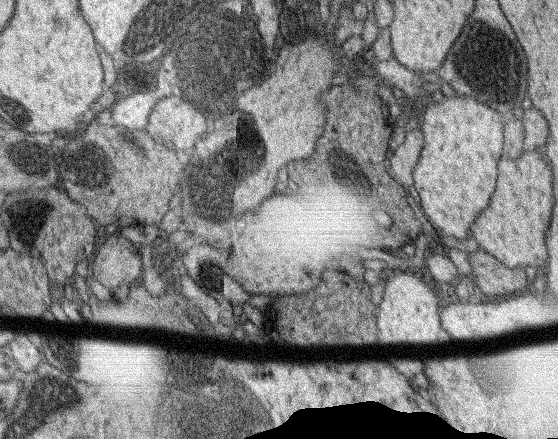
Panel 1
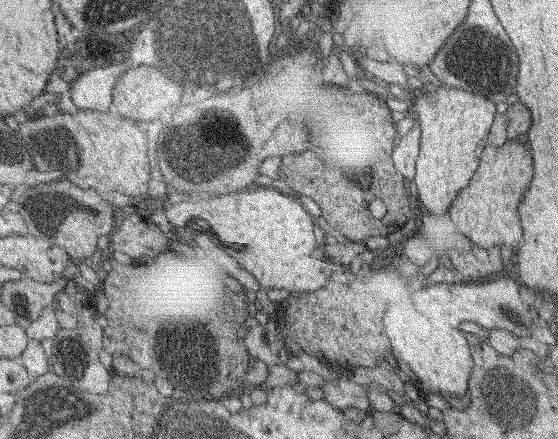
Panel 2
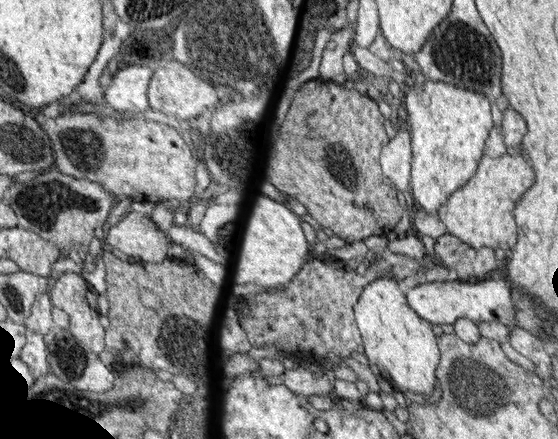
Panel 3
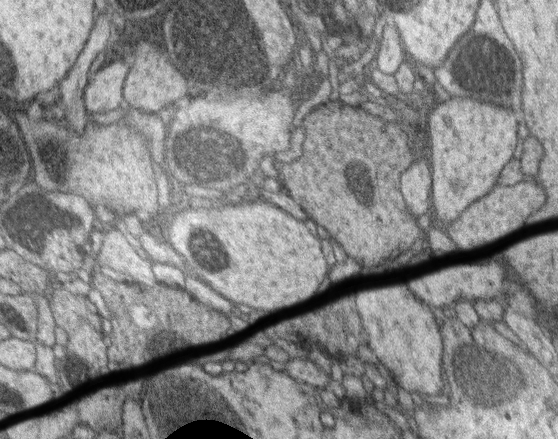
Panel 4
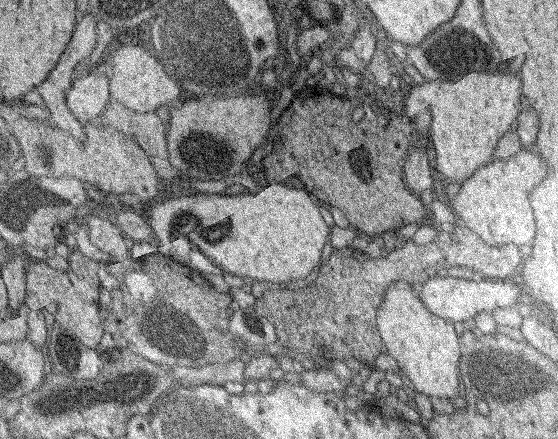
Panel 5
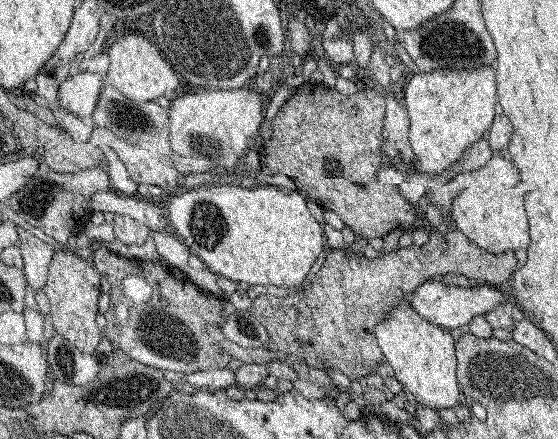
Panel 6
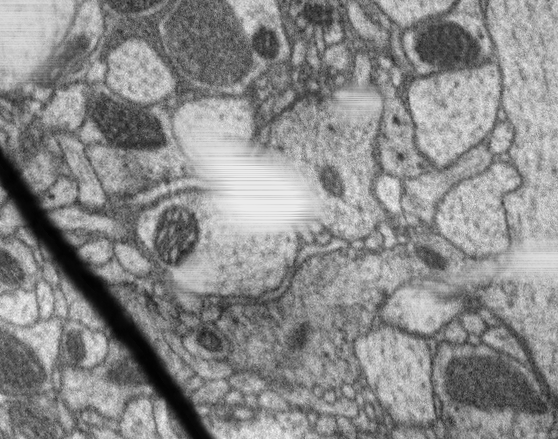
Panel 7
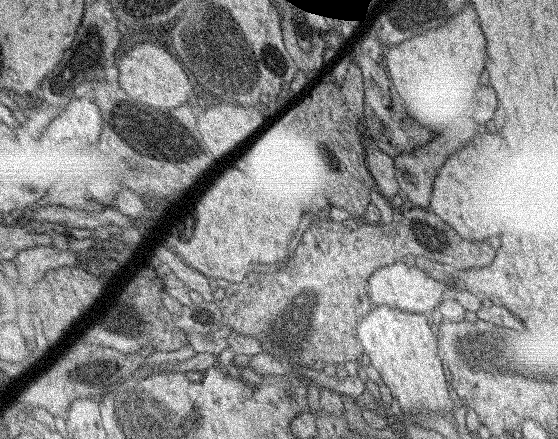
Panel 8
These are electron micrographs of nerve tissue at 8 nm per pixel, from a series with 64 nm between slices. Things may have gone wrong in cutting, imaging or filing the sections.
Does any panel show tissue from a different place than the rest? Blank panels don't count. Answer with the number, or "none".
none

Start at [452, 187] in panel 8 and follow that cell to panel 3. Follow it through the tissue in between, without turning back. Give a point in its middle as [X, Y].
[479, 212]

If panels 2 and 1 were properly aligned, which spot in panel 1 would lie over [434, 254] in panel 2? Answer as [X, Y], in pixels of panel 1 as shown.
[453, 268]

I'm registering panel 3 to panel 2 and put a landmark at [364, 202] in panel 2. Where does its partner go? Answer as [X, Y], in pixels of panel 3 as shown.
[356, 204]

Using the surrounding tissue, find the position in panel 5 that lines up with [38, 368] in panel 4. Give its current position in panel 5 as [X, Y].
[29, 344]

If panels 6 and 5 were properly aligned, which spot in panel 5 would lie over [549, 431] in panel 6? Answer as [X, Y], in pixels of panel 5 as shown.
[550, 425]

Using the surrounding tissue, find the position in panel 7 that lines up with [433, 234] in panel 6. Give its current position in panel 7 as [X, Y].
[417, 238]

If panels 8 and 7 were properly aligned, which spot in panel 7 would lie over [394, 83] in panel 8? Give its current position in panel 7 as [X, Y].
[410, 110]

